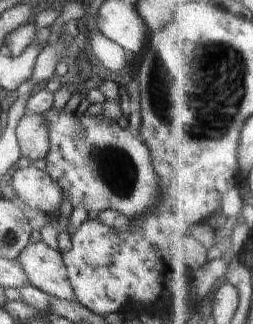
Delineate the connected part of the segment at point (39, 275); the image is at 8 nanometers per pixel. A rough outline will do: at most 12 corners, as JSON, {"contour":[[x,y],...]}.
{"contour":[[28,243],[17,260],[30,285],[77,302],[59,250]]}

